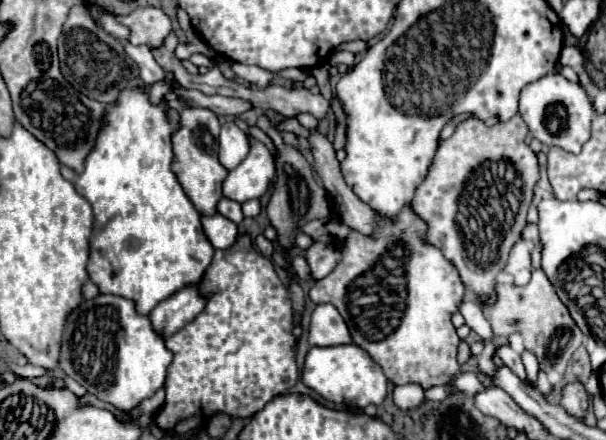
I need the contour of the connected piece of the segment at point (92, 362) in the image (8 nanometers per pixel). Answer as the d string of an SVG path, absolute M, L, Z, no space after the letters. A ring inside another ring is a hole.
M118 295L84 299L66 321L60 369L100 401L114 405L122 413L130 413L164 385L170 363L172 353L152 329L150 319L136 313L130 299Z

